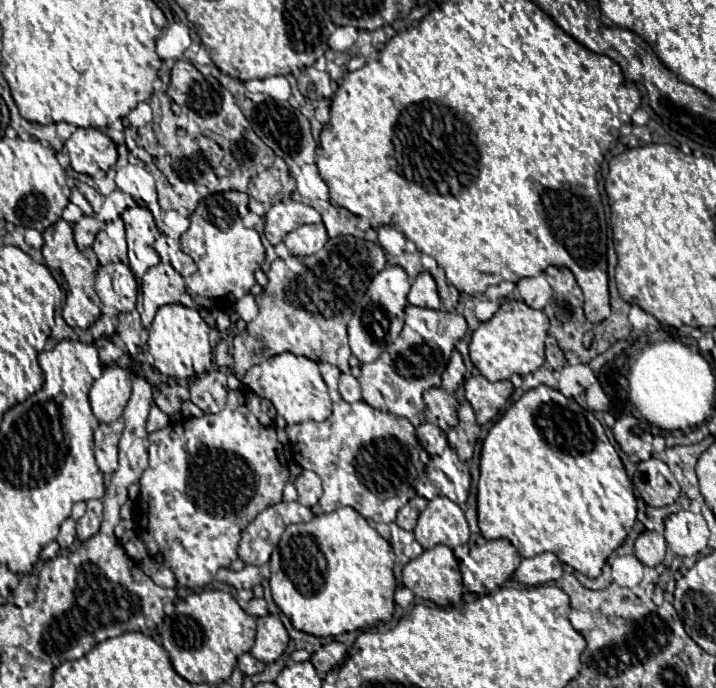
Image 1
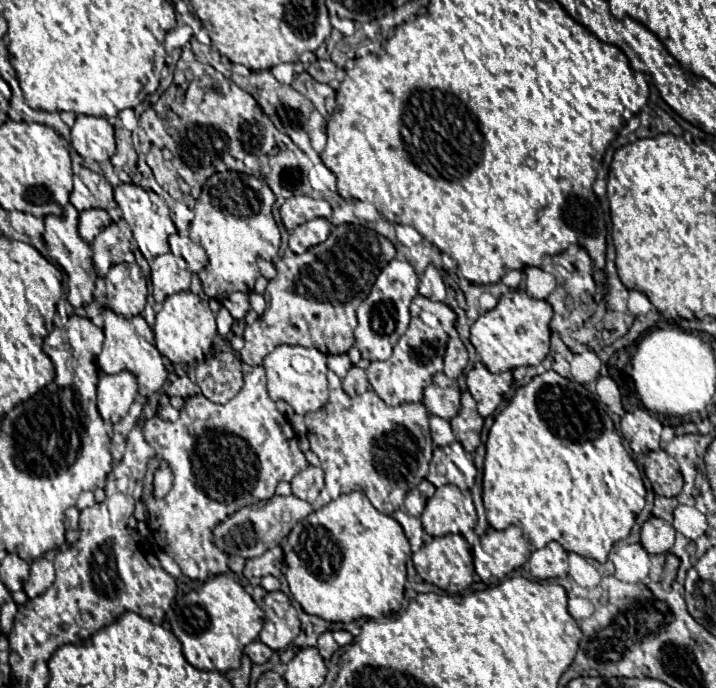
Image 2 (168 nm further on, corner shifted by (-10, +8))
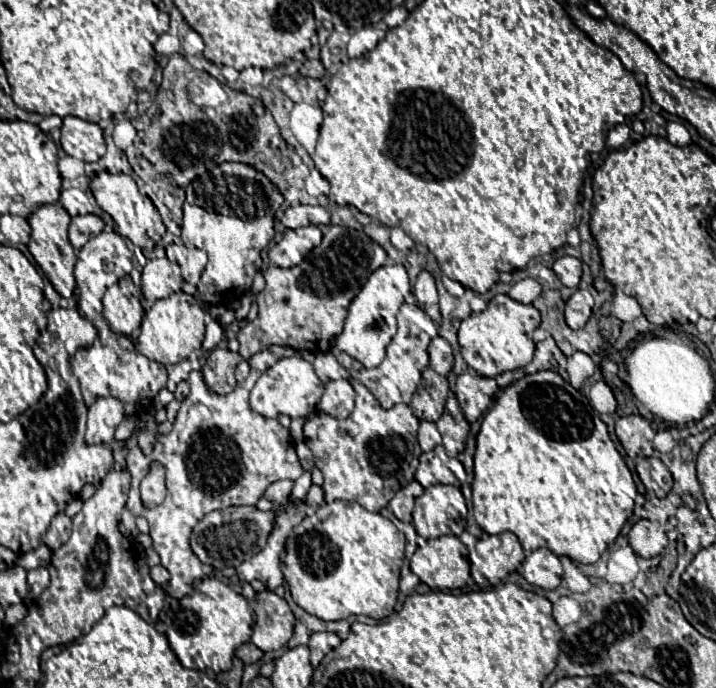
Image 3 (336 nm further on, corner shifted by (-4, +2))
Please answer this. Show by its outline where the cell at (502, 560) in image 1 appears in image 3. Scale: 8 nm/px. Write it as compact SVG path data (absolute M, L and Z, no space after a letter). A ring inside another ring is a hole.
M464 531L459 538L471 550L468 554L470 572L481 590L500 584L510 572L518 570L524 560L524 550L518 538L510 532L496 536L482 534L482 538L478 539ZM470 537L475 539L473 547L470 547Z

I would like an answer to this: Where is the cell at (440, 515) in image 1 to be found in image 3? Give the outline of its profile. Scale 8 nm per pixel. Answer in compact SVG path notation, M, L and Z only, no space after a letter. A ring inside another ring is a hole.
M434 484L424 490L422 496L416 498L416 506L412 512L412 524L422 538L438 538L444 534L460 536L466 528L467 506L465 498L456 486Z

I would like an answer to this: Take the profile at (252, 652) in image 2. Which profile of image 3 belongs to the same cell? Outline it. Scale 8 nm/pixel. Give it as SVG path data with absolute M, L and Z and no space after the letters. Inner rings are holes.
M246 642L246 644L242 644L242 646L238 646L236 648L236 656L244 662L244 664L254 664L254 662L258 662L260 658L262 658L262 650L258 648L258 646L254 646L252 642Z

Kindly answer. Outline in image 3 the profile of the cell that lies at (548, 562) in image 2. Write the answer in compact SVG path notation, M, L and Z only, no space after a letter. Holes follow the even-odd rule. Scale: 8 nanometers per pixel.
M538 548L526 556L522 564L522 576L526 578L526 582L538 588L554 590L562 582L562 564L558 556L548 548Z

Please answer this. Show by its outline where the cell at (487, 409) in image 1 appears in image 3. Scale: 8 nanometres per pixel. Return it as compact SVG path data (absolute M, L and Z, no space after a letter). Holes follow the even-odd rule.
M462 372L456 380L456 398L468 422L476 422L490 406L498 384L494 378L482 378L470 372Z

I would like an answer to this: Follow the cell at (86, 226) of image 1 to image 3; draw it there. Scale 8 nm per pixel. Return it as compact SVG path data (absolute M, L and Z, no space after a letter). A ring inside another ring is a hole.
M94 214L74 216L68 228L68 238L74 248L82 248L92 236L98 236L102 230L104 230L104 222L100 216Z

